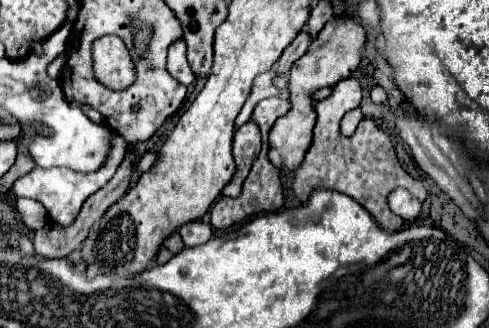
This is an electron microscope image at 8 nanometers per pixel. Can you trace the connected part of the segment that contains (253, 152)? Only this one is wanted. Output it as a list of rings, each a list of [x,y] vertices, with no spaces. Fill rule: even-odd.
[[[246,122],[242,124],[236,134],[234,134],[234,160],[236,160],[236,174],[234,178],[228,182],[228,186],[224,188],[224,196],[236,198],[242,190],[242,182],[246,180],[252,162],[256,160],[258,152],[260,152],[260,128],[256,122]]]

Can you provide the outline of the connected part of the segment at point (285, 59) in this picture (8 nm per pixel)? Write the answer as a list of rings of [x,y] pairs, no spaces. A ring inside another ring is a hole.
[[[302,28],[302,30],[298,32],[298,36],[294,38],[294,42],[292,42],[292,44],[286,48],[286,52],[280,56],[278,66],[276,66],[276,72],[278,72],[278,74],[286,74],[286,72],[292,68],[292,64],[308,50],[310,42],[312,42],[310,34],[306,32],[306,28]]]

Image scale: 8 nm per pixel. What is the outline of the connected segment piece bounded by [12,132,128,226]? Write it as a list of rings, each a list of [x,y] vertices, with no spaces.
[[[112,132],[108,158],[106,158],[106,162],[102,164],[100,170],[82,174],[82,172],[74,172],[70,168],[48,168],[48,170],[34,168],[26,176],[22,176],[20,180],[16,180],[16,184],[12,186],[12,192],[16,196],[32,198],[32,200],[38,200],[40,204],[44,204],[44,208],[48,210],[48,216],[52,218],[54,224],[58,224],[58,226],[70,226],[74,222],[74,218],[78,216],[82,204],[86,202],[90,194],[94,194],[96,190],[100,190],[110,180],[110,176],[116,172],[116,168],[120,166],[122,158],[126,154],[126,148],[128,148],[128,144],[124,142],[124,138]]]

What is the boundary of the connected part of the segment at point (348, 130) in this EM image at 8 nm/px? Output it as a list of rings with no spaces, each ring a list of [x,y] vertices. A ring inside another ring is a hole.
[[[354,108],[352,112],[346,112],[344,118],[342,118],[342,122],[340,122],[340,134],[342,136],[350,136],[356,130],[356,126],[358,126],[360,120],[362,120],[360,108]]]

